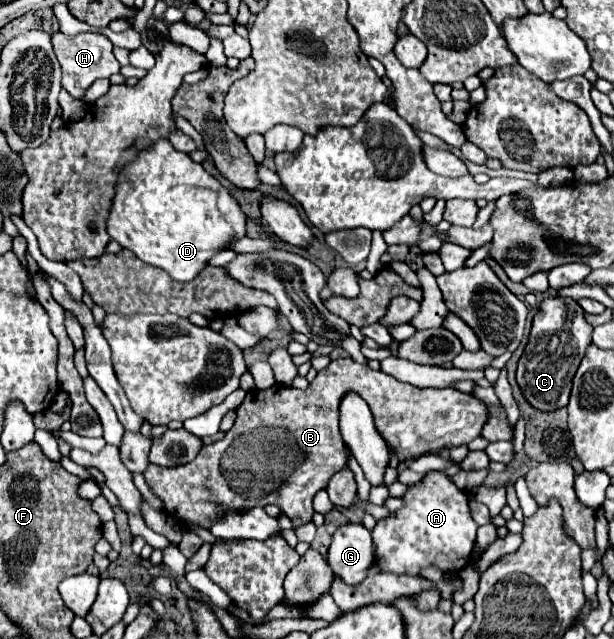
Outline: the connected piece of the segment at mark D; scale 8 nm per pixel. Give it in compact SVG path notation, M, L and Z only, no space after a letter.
M158 140L150 150L140 152L136 162L130 162L122 170L106 224L112 240L122 248L132 250L142 262L166 270L176 282L194 280L204 268L208 268L212 256L248 234L248 218L230 190L206 172L202 164L192 162L188 154L176 150L168 140Z

